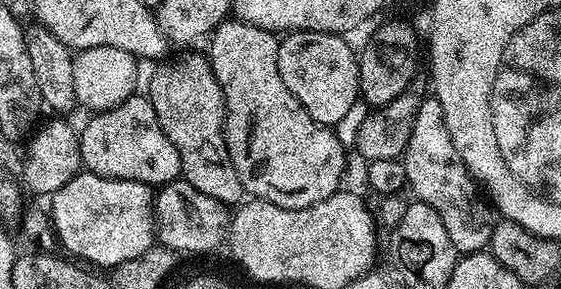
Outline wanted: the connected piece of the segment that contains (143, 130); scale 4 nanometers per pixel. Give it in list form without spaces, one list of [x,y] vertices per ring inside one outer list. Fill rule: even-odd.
[[[132,94],[114,108],[91,114],[89,118],[78,141],[81,166],[85,170],[102,179],[131,179],[151,185],[172,183],[181,176],[176,145],[160,129],[156,109],[152,109],[145,94]]]

